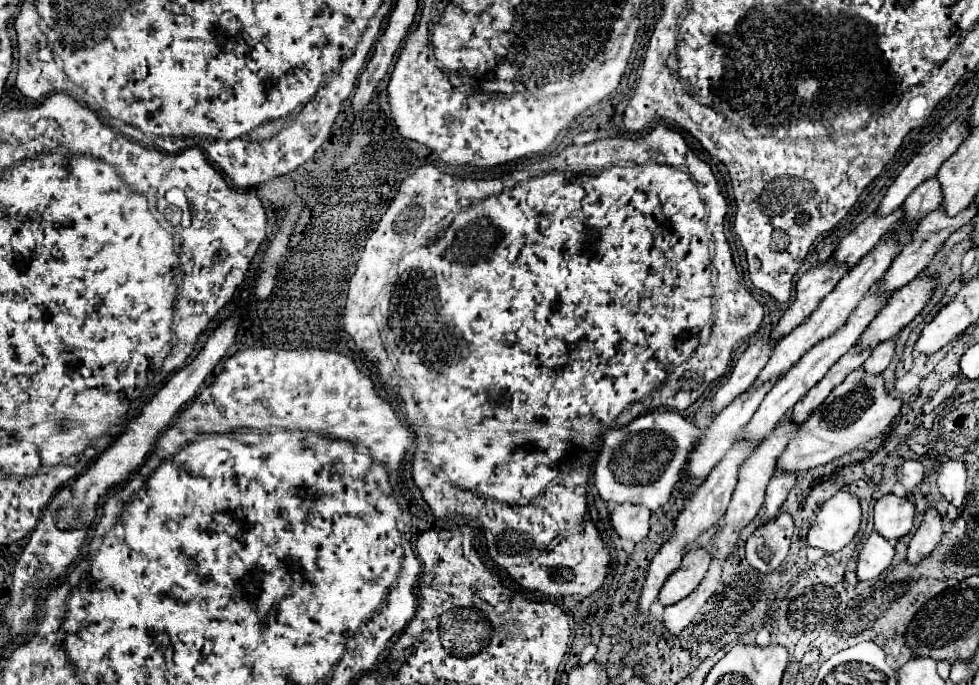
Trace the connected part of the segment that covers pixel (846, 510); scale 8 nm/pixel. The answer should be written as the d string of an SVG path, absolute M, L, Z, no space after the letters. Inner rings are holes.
M839 491L823 503L817 519L807 533L807 543L825 553L835 553L855 537L859 525L859 499L847 491Z

